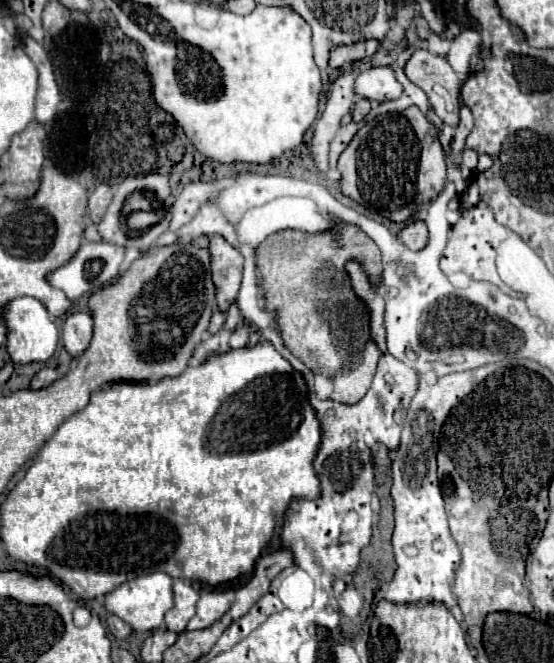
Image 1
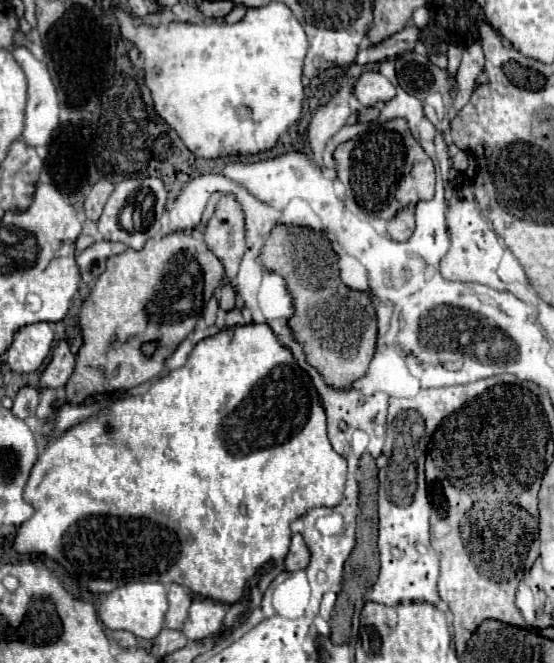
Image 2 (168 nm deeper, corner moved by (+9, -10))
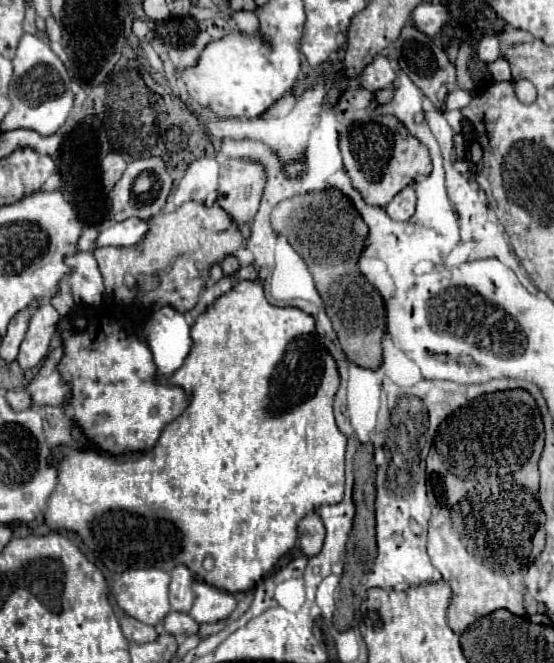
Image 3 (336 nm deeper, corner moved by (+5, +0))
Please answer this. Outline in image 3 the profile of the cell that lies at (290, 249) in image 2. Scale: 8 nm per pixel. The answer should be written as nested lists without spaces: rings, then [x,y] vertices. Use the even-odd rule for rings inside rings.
[[[338,190],[310,192],[280,202],[272,216],[272,228],[290,240],[290,246],[306,260],[316,282],[318,294],[324,300],[326,316],[332,322],[336,338],[346,358],[362,368],[376,370],[382,362],[382,336],[386,330],[386,310],[380,294],[360,274],[356,262],[364,250],[368,228],[350,200]]]

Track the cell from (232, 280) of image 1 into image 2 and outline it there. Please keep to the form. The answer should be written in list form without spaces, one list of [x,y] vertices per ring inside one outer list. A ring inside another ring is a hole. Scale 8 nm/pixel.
[[[224,194],[216,206],[216,212],[206,224],[204,240],[210,250],[222,260],[228,280],[238,272],[240,260],[246,250],[244,210],[232,194]]]

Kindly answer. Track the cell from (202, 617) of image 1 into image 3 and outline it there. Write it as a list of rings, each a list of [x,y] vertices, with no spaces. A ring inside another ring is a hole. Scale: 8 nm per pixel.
[[[196,580],[194,582],[194,594],[196,594],[196,598],[194,598],[194,606],[190,610],[190,616],[198,624],[202,624],[202,622],[214,624],[218,620],[224,620],[236,608],[234,594],[220,590],[220,588],[214,588],[206,582]]]

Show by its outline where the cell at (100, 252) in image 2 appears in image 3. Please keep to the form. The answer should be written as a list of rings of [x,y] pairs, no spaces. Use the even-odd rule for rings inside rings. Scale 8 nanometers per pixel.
[[[128,218],[124,222],[118,222],[118,226],[106,226],[98,240],[96,246],[100,244],[122,244],[122,246],[132,246],[144,238],[148,230],[148,224],[138,218]]]

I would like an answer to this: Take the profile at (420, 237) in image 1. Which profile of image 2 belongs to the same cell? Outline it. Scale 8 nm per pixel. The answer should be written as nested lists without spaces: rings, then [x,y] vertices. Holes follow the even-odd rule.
[[[402,208],[394,214],[394,218],[388,220],[388,234],[392,236],[392,240],[404,242],[406,238],[410,238],[414,230],[414,212],[408,208]]]

